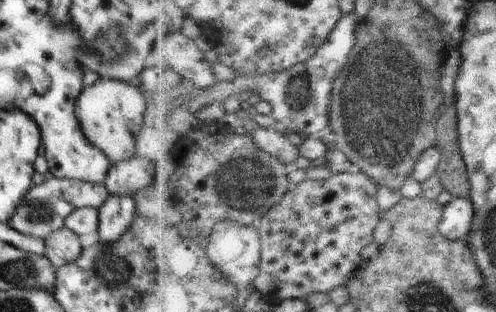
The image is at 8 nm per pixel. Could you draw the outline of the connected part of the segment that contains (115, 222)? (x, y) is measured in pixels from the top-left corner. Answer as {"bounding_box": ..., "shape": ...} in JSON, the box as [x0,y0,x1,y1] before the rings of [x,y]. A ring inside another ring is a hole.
{"bounding_box":[99,194,135,242],"shape":[[[109,194],[99,208],[99,242],[118,242],[132,226],[135,217],[135,199]]]}

